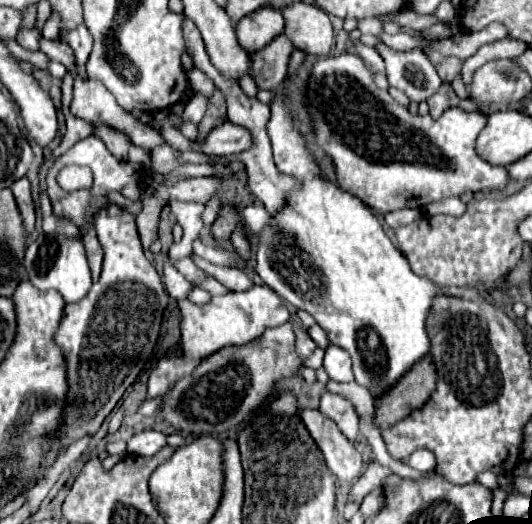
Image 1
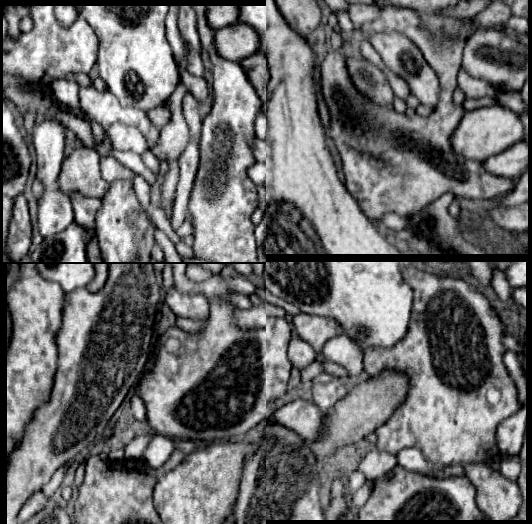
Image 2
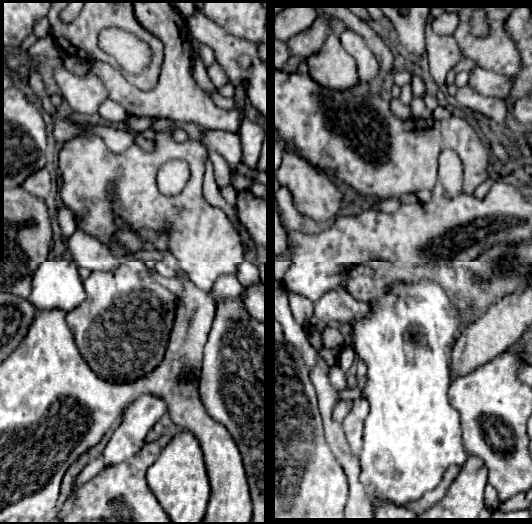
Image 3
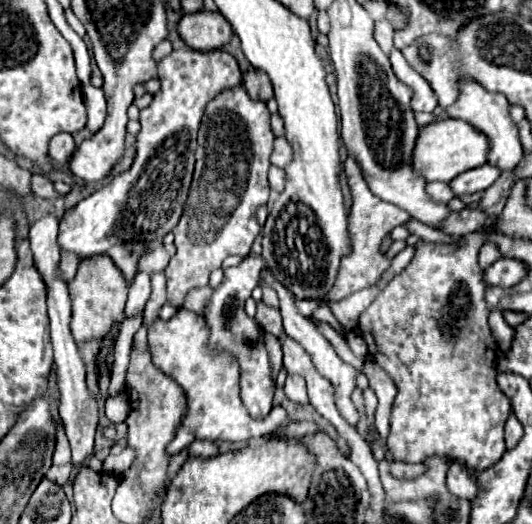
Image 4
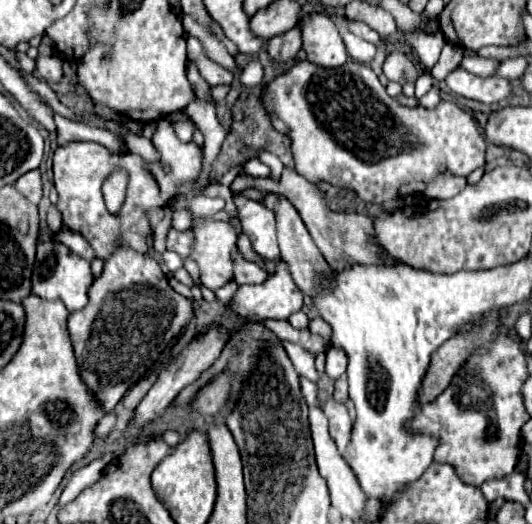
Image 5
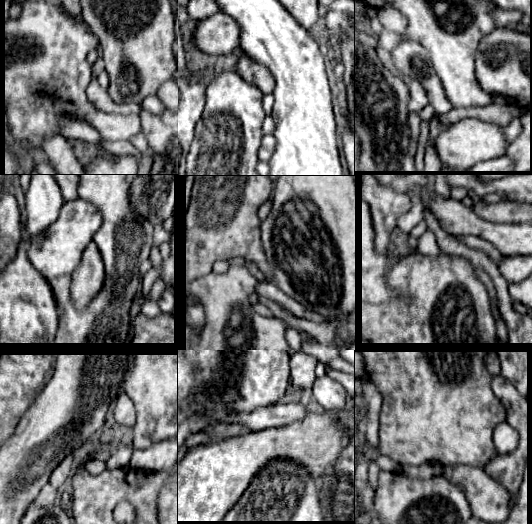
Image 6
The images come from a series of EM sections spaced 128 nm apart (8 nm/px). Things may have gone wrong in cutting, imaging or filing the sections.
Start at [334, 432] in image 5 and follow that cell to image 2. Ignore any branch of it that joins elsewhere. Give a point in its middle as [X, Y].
[327, 395]

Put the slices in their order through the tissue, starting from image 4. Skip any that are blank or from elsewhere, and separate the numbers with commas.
4, 6, 2, 1, 5, 3

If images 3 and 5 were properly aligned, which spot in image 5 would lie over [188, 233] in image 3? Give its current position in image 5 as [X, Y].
[191, 232]

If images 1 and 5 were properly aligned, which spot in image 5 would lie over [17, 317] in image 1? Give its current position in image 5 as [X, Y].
[16, 322]

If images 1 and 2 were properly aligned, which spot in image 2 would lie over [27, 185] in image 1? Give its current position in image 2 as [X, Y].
[31, 195]

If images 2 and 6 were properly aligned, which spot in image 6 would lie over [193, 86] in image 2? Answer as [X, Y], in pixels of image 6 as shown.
[193, 79]

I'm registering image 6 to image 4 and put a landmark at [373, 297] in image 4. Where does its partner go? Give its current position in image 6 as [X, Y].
[378, 293]

